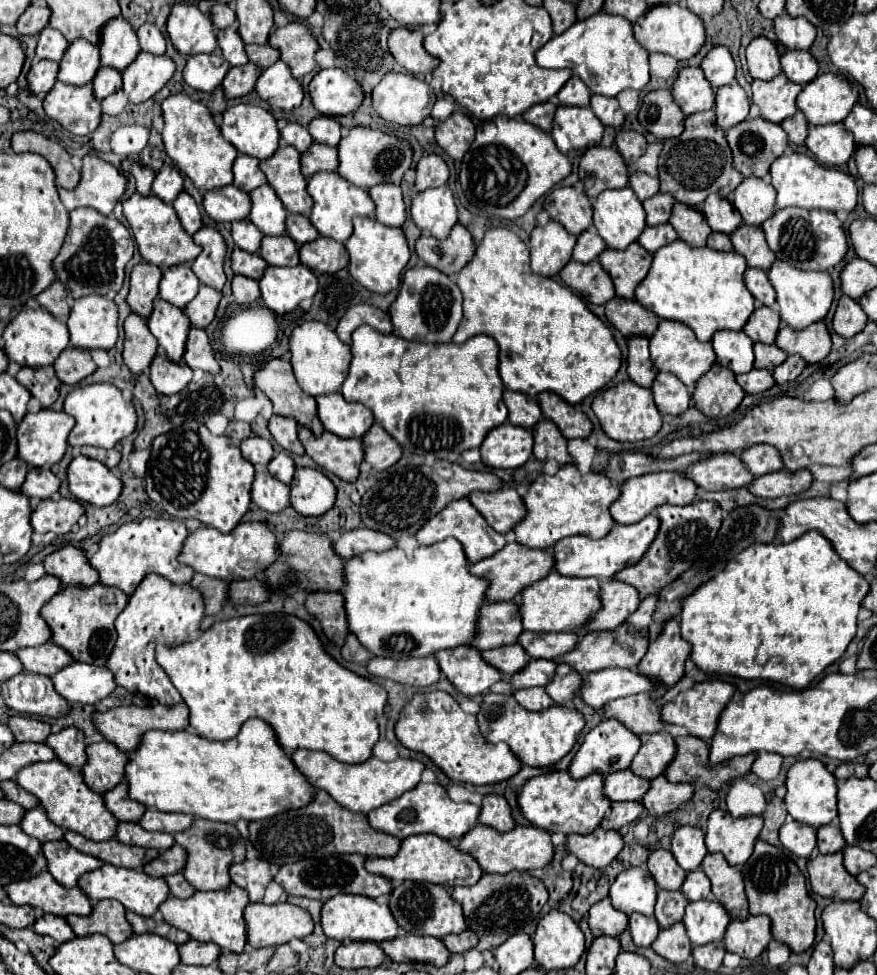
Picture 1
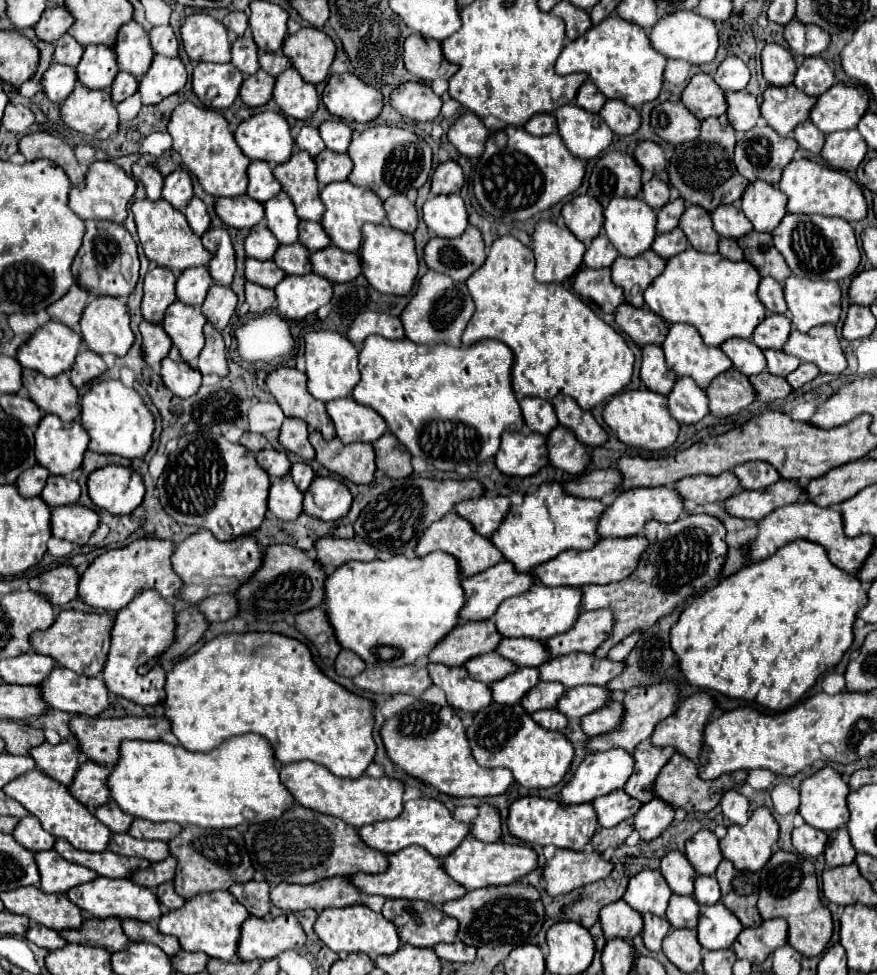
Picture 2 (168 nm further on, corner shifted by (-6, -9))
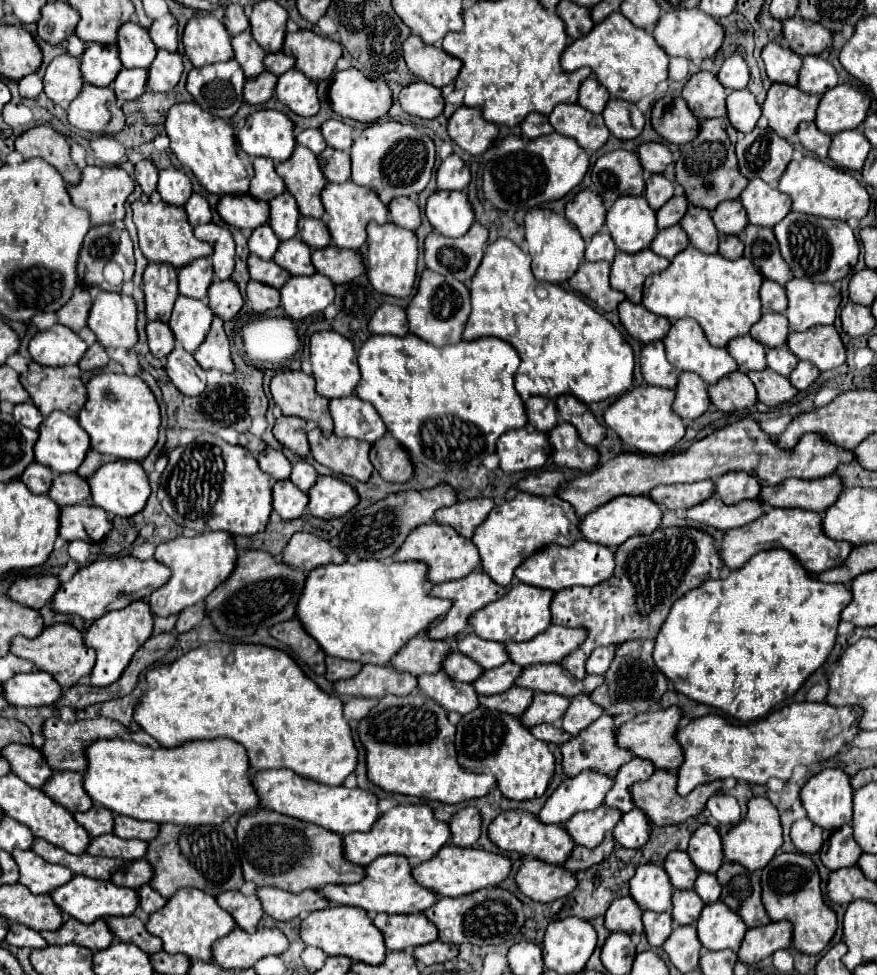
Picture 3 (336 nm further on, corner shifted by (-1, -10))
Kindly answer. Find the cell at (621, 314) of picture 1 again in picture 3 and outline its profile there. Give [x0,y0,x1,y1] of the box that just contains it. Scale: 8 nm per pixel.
[619,300,671,344]

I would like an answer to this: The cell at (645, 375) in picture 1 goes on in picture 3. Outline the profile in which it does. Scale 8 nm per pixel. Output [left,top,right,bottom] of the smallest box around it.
[641,342,679,388]

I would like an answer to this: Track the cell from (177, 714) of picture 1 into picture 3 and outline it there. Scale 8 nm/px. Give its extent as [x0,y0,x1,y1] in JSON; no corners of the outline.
[43,716,131,772]

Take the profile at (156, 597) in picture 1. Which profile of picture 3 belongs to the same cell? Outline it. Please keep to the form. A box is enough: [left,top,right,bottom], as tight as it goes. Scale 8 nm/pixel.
[85,600,153,688]

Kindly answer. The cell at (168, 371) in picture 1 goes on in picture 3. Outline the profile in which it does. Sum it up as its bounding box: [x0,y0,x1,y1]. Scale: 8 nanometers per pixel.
[165,344,205,396]

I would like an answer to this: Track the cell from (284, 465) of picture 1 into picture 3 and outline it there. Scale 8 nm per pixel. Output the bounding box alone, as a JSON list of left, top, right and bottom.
[289,460,317,492]

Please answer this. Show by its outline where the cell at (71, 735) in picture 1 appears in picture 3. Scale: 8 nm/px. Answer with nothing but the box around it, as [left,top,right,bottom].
[3,744,53,788]

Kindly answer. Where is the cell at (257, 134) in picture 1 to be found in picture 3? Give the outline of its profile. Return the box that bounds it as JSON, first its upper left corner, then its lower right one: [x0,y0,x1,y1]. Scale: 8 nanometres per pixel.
[237,110,295,162]

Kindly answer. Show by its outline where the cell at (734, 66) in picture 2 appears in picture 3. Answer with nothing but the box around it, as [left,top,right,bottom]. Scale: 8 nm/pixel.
[717,56,749,90]

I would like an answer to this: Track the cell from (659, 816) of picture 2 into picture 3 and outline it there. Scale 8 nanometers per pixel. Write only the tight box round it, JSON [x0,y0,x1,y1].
[613,808,651,848]

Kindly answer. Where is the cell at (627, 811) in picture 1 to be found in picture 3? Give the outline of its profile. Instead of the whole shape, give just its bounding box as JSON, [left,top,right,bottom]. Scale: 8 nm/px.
[563,834,615,872]

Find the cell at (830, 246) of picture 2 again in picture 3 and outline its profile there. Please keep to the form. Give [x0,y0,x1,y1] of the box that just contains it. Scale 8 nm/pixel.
[773,212,859,282]

